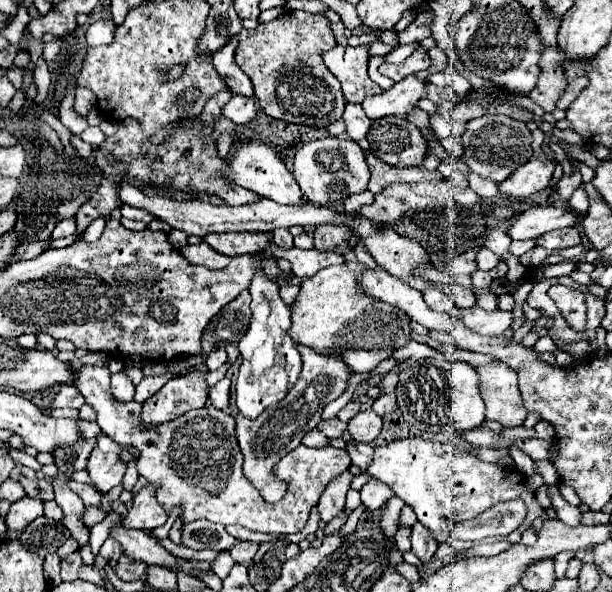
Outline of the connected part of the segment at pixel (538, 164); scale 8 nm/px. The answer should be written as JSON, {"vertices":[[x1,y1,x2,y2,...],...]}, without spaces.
{"vertices":[[534,130,532,138,533,154,528,162,520,170,516,170,516,174,512,174,512,178,506,178,498,186,498,190,506,196,530,196,534,192,544,190,552,180,554,162,548,160,548,156,542,150,544,134,540,130]]}

